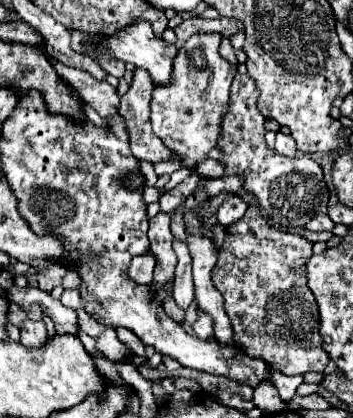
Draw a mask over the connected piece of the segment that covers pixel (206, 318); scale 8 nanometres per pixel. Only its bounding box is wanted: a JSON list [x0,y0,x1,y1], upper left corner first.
[193,312,213,340]

